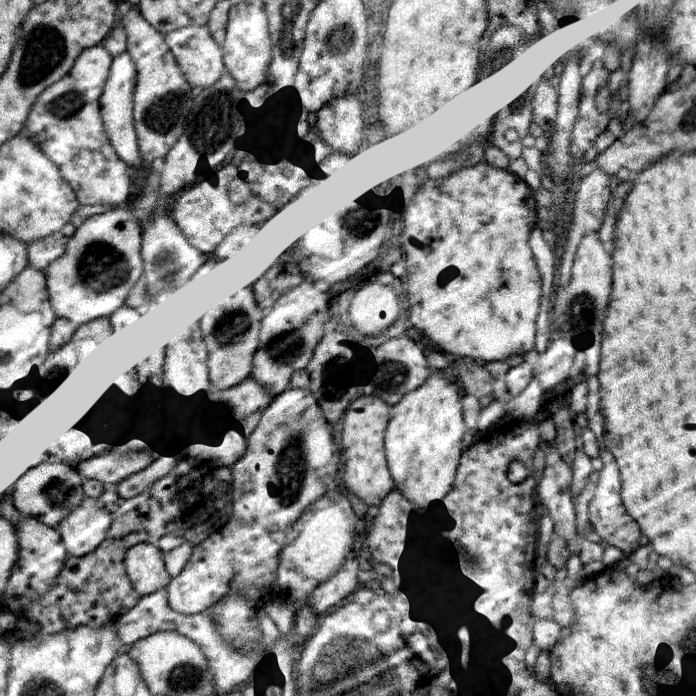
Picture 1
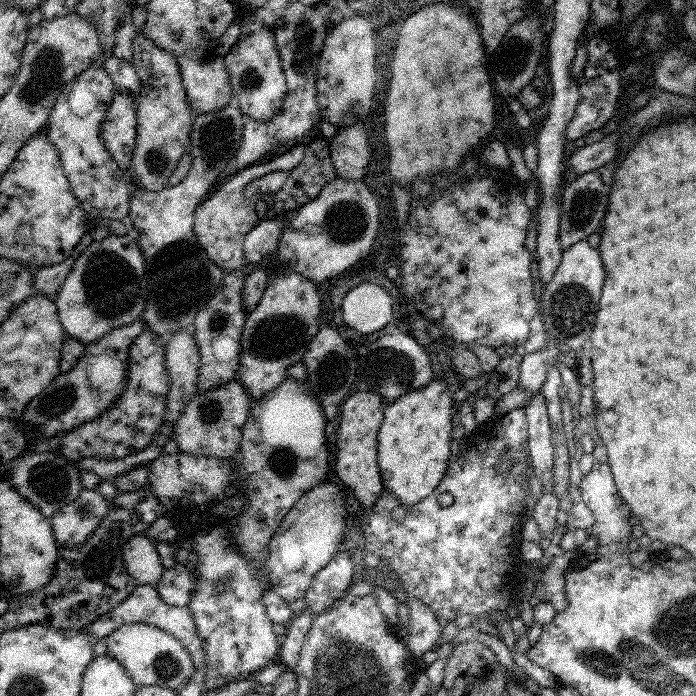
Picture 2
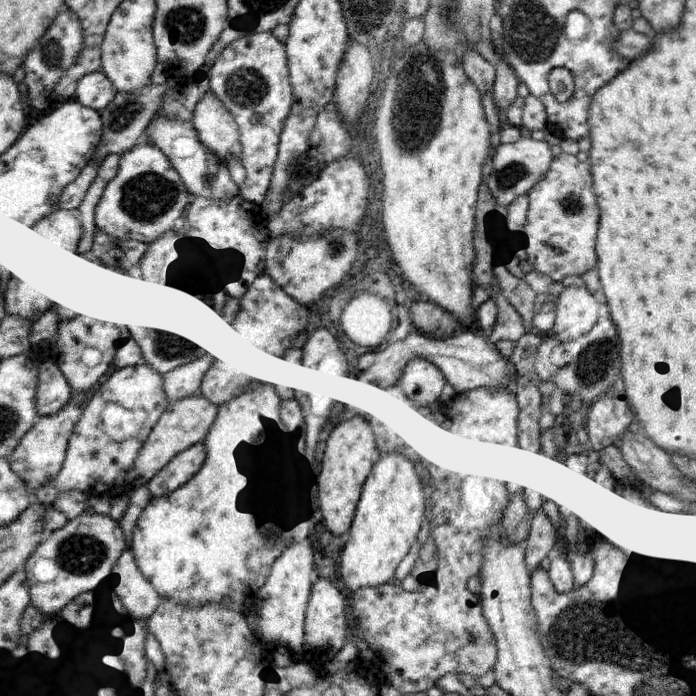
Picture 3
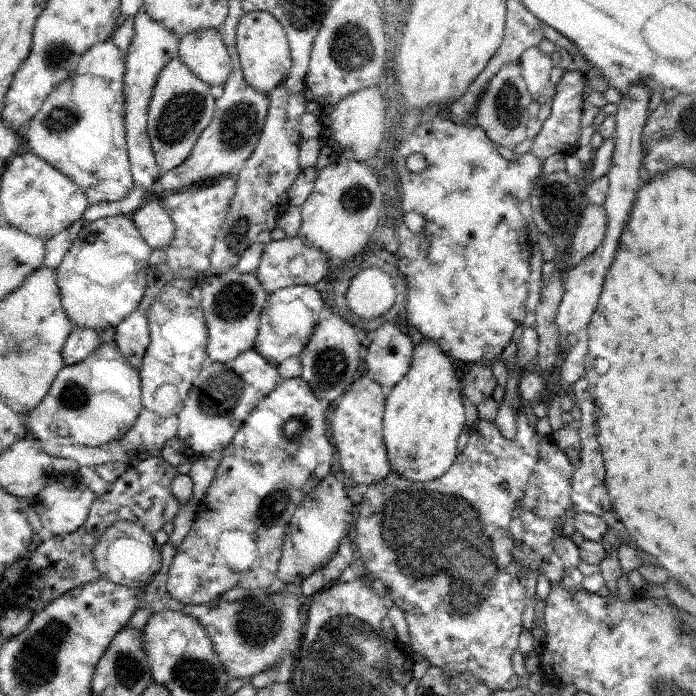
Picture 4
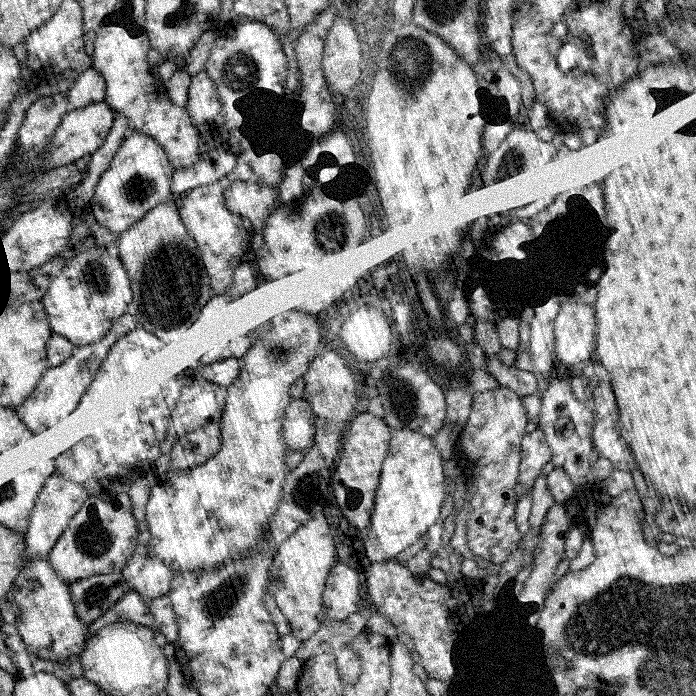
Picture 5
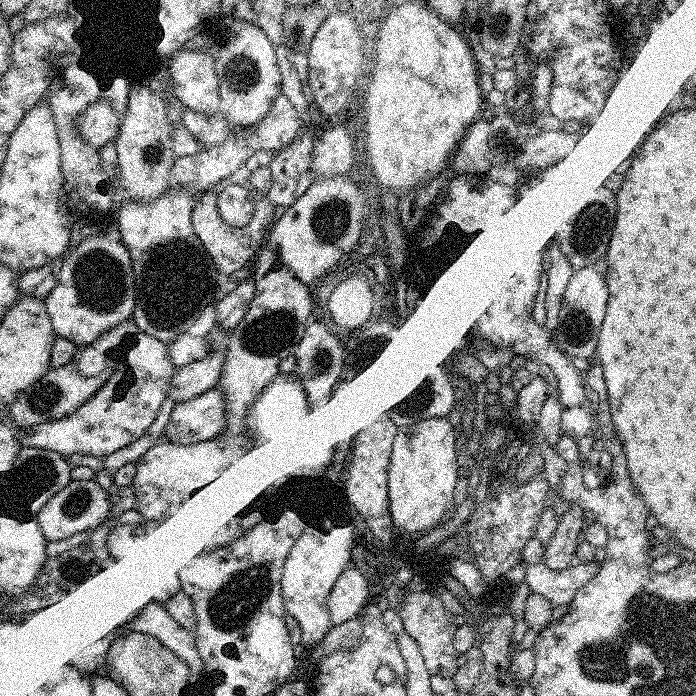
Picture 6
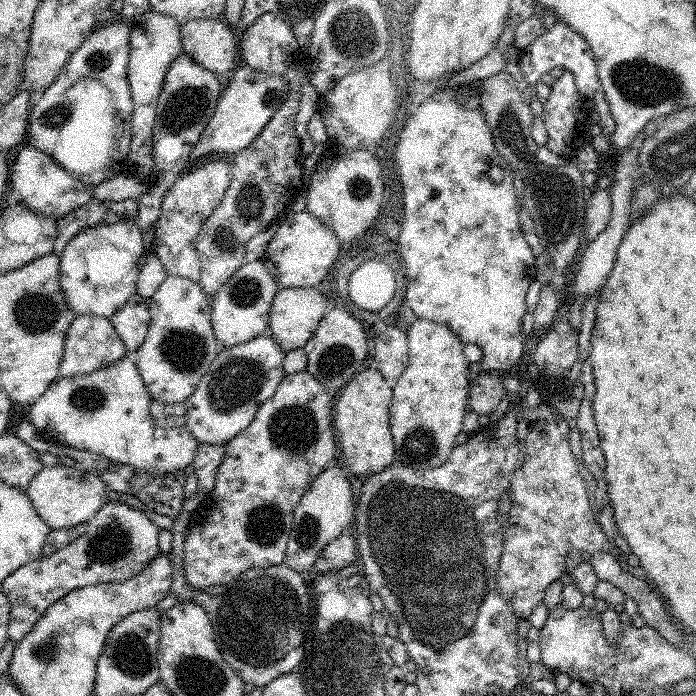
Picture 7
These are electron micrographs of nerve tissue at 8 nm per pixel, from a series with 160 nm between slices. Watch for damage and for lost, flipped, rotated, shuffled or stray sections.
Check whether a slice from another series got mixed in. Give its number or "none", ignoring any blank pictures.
none

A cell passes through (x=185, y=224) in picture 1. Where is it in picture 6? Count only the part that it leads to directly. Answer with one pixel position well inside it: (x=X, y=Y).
(x=233, y=248)

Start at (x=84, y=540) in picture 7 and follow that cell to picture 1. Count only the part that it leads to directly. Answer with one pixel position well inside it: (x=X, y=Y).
(x=146, y=565)

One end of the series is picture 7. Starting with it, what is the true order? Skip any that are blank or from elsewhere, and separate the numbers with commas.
7, 4, 1, 2, 6, 5, 3

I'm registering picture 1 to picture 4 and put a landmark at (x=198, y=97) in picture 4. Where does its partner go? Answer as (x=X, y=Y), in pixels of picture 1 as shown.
(x=188, y=84)

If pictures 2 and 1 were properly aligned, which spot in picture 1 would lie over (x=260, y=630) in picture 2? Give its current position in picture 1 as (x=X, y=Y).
(x=264, y=636)

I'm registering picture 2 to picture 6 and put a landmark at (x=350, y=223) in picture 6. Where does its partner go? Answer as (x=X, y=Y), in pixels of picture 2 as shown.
(x=363, y=236)

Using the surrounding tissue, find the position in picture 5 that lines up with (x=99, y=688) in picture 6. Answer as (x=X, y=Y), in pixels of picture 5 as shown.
(x=89, y=684)

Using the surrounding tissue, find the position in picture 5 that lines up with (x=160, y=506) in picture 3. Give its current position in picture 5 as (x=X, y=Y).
(x=172, y=495)

